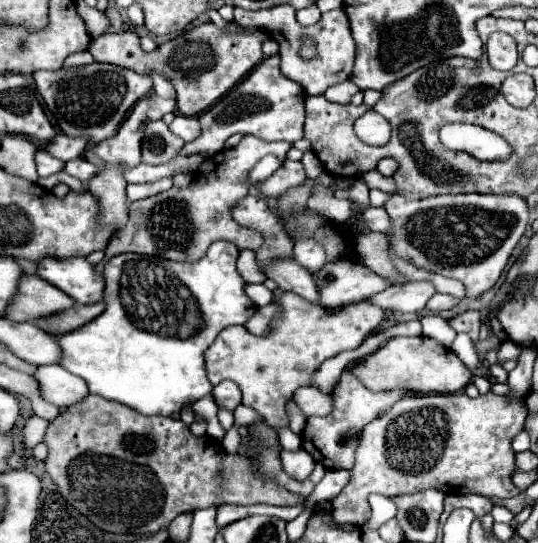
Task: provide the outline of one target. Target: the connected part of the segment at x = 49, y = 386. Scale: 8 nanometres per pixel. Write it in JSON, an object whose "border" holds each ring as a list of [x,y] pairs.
{"border":[[[56,364],[38,366],[34,378],[38,380],[40,396],[56,406],[72,406],[88,394],[88,386],[82,378]]]}

